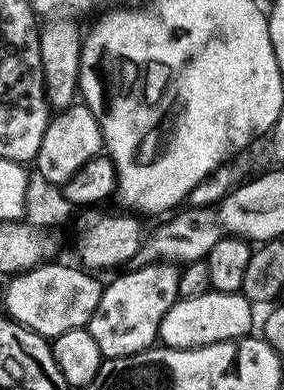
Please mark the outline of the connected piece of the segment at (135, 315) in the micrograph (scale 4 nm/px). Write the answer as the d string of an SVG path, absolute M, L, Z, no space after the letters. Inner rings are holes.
M153 262L150 266L135 265L134 270L103 285L100 304L92 312L88 329L103 359L127 358L149 350L159 341L158 329L172 304L178 301L179 267L169 262Z

